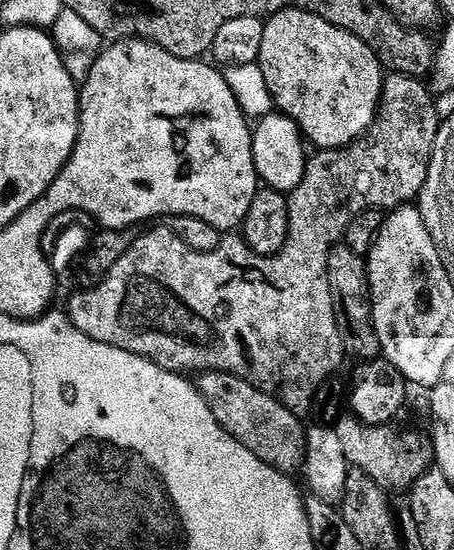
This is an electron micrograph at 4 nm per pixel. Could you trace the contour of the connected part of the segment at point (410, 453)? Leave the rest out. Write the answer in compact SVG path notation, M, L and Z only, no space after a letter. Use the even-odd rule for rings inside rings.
M353 416L337 419L336 429L347 463L360 468L377 486L387 491L409 491L416 479L432 466L432 446L414 430L394 430L393 425L369 426Z

